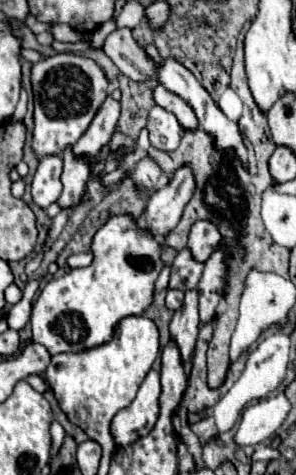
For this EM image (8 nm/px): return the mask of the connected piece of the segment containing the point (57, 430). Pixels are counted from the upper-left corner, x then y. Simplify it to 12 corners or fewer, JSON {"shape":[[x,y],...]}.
{"shape":[[59,422],[51,424],[53,456],[63,444],[65,430]]}

